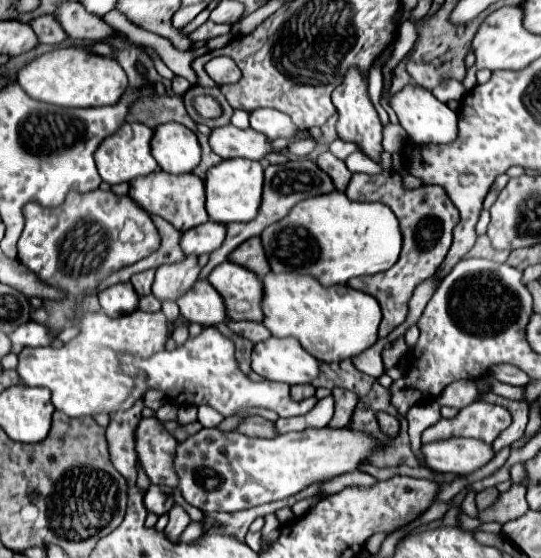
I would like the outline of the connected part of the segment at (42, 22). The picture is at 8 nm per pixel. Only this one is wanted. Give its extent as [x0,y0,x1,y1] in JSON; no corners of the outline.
[30,16,68,44]

